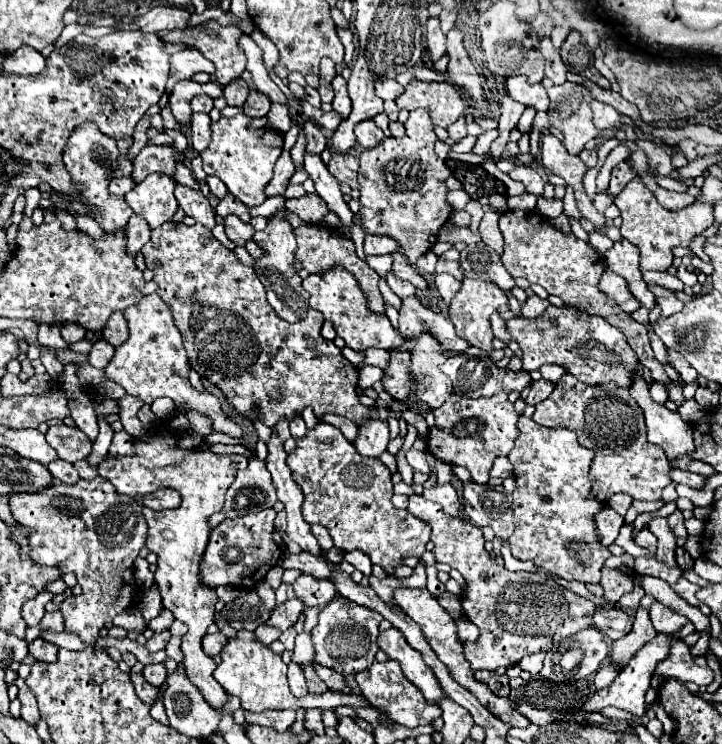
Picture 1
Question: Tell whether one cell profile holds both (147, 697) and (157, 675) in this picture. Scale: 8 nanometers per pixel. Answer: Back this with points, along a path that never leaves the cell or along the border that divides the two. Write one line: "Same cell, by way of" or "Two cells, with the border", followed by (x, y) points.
Two cells, with the border (142, 673), (148, 683), (159, 688)

